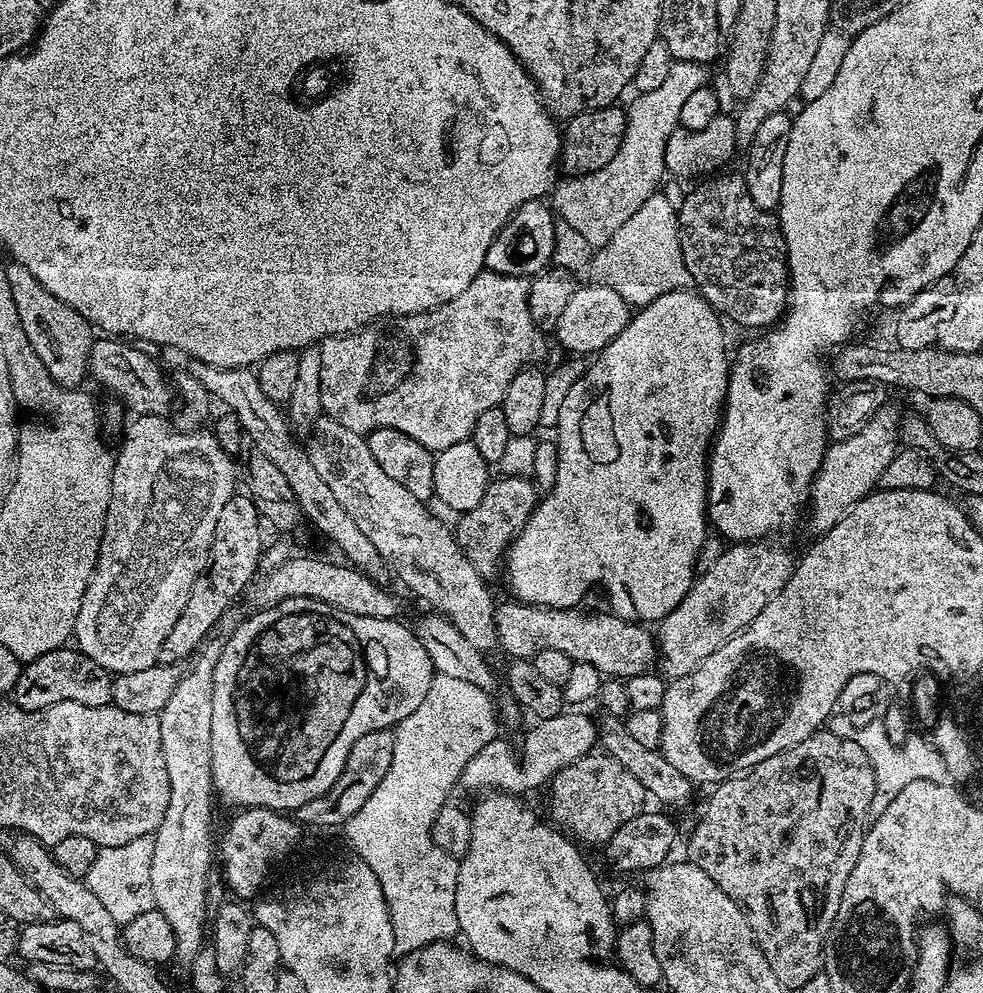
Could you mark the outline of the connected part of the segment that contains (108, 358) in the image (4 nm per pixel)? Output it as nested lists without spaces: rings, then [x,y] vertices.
[[[120,338],[93,339],[88,359],[88,376],[96,379],[112,395],[109,397],[119,401],[129,413],[136,416],[168,416],[171,413],[172,400],[174,408],[173,385],[169,377],[168,380],[164,377],[159,362],[154,357],[147,356],[143,350],[145,351],[143,347]]]

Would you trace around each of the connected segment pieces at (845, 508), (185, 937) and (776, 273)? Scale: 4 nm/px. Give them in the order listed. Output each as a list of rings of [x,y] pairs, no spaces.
[[[881,407],[871,419],[861,425],[859,431],[852,437],[829,443],[828,447],[825,448],[824,461],[812,483],[810,493],[810,509],[812,508],[812,513],[809,516],[807,513],[806,516],[806,520],[812,523],[812,528],[816,531],[816,534],[823,534],[831,530],[859,500],[863,500],[869,492],[879,485],[882,470],[886,470],[886,466],[890,466],[890,462],[896,457],[898,451],[898,429],[901,419],[901,413],[896,413],[892,408],[883,409]]]
[[[218,638],[206,640],[195,658],[191,661],[192,669],[185,671],[181,675],[174,694],[170,694],[170,702],[166,702],[164,709],[158,713],[160,718],[160,729],[162,730],[162,758],[166,758],[166,774],[170,778],[170,806],[166,806],[166,814],[162,814],[162,822],[154,834],[154,854],[150,858],[150,890],[152,891],[152,902],[155,911],[170,922],[170,930],[174,930],[174,942],[176,943],[175,959],[181,960],[184,966],[191,966],[198,950],[206,944],[206,925],[210,920],[210,905],[208,903],[208,881],[212,864],[214,868],[214,832],[212,836],[212,800],[214,801],[214,789],[212,786],[212,747],[210,746],[210,725],[214,719],[214,670],[218,666],[218,658],[224,649],[224,640]]]
[[[743,175],[716,177],[705,179],[708,181],[690,189],[684,201],[679,201],[676,217],[682,258],[686,262],[686,270],[692,275],[695,291],[723,319],[746,328],[762,330],[775,325],[787,311],[790,285],[785,236],[781,232],[779,217],[755,205],[746,190]]]

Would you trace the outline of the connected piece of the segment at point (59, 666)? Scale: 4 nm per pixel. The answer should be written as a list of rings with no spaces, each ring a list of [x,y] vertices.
[[[65,646],[42,654],[42,658],[27,661],[20,669],[18,682],[10,696],[23,712],[42,710],[58,702],[82,702],[82,706],[106,706],[112,704],[113,673],[108,672],[94,658],[75,646]]]

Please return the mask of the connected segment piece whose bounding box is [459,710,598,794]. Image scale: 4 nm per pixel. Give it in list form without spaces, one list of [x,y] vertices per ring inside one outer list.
[[[565,710],[554,718],[536,720],[520,744],[520,756],[503,738],[491,740],[466,766],[459,787],[475,794],[511,792],[525,794],[531,788],[547,785],[556,772],[591,753],[598,744],[598,724],[584,710]]]

